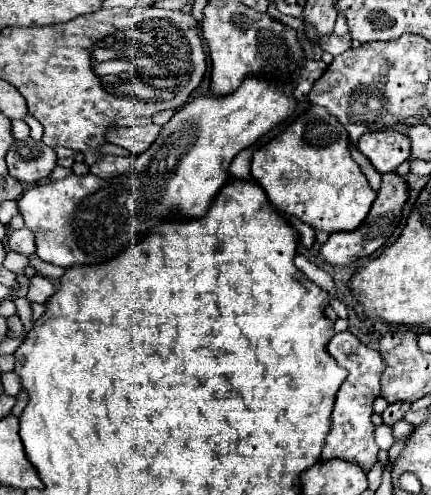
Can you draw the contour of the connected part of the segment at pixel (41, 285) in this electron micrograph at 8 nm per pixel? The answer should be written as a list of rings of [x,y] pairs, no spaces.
[[[36,274],[36,276],[30,278],[30,288],[28,288],[28,296],[26,296],[26,298],[28,298],[30,302],[46,304],[46,300],[48,300],[54,292],[56,292],[54,284],[52,284],[48,278]]]

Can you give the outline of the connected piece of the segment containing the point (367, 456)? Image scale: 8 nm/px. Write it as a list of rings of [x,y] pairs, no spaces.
[[[350,332],[336,334],[330,340],[328,350],[336,358],[338,366],[348,370],[348,376],[336,394],[332,410],[332,430],[326,436],[322,448],[322,460],[340,458],[358,464],[364,472],[370,472],[370,468],[376,464],[376,454],[380,450],[378,444],[374,442],[374,424],[370,422],[370,416],[372,416],[372,402],[380,396],[380,376],[384,372],[384,362],[376,350],[364,346]]]

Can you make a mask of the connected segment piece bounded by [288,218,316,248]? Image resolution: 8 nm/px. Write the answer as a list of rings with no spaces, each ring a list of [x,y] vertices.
[[[288,218],[288,220],[290,220],[290,224],[298,230],[298,234],[300,234],[300,240],[302,240],[304,248],[312,248],[312,246],[314,246],[314,242],[316,242],[314,230],[312,230],[308,224],[304,224],[304,222],[296,220],[296,218]]]

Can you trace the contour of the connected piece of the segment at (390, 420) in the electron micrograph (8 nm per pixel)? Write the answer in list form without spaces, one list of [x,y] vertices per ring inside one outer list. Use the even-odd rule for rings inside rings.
[[[396,402],[396,404],[390,404],[390,406],[382,412],[384,424],[388,424],[388,426],[396,424],[398,420],[402,420],[402,418],[404,418],[404,414],[406,414],[408,410],[410,410],[410,404],[406,404],[406,402]]]

